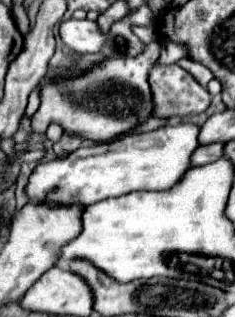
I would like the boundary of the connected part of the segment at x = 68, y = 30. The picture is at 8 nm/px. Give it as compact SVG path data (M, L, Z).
M70 18L60 24L60 38L70 50L78 54L92 54L92 52L100 52L106 34L102 34L98 24L88 18L84 20Z

